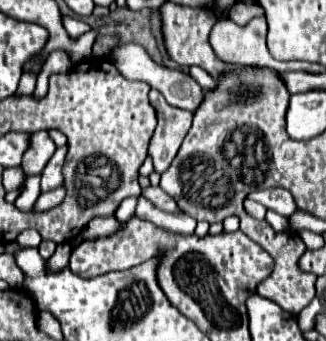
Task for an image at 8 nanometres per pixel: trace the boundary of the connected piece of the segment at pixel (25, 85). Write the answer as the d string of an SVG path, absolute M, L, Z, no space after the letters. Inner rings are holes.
M24 72L16 92L18 92L18 96L30 96L34 92L34 86L36 86L36 76L30 76L30 72Z

